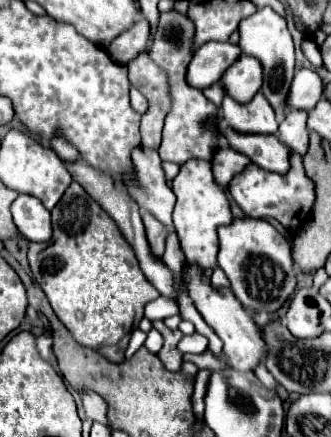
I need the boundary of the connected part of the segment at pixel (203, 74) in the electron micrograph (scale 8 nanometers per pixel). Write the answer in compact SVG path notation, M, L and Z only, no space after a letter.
M205 43L195 53L187 67L187 83L191 87L211 87L219 75L241 55L239 45L231 43Z

